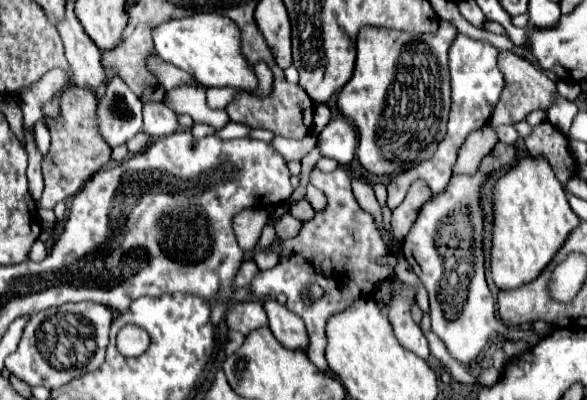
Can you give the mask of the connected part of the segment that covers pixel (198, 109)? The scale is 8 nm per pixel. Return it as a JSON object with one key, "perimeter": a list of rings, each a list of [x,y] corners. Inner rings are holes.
{"perimeter":[[[180,86],[172,92],[166,92],[164,104],[178,114],[190,114],[194,122],[212,124],[216,130],[224,128],[230,122],[224,110],[214,110],[204,100],[204,86]]]}

